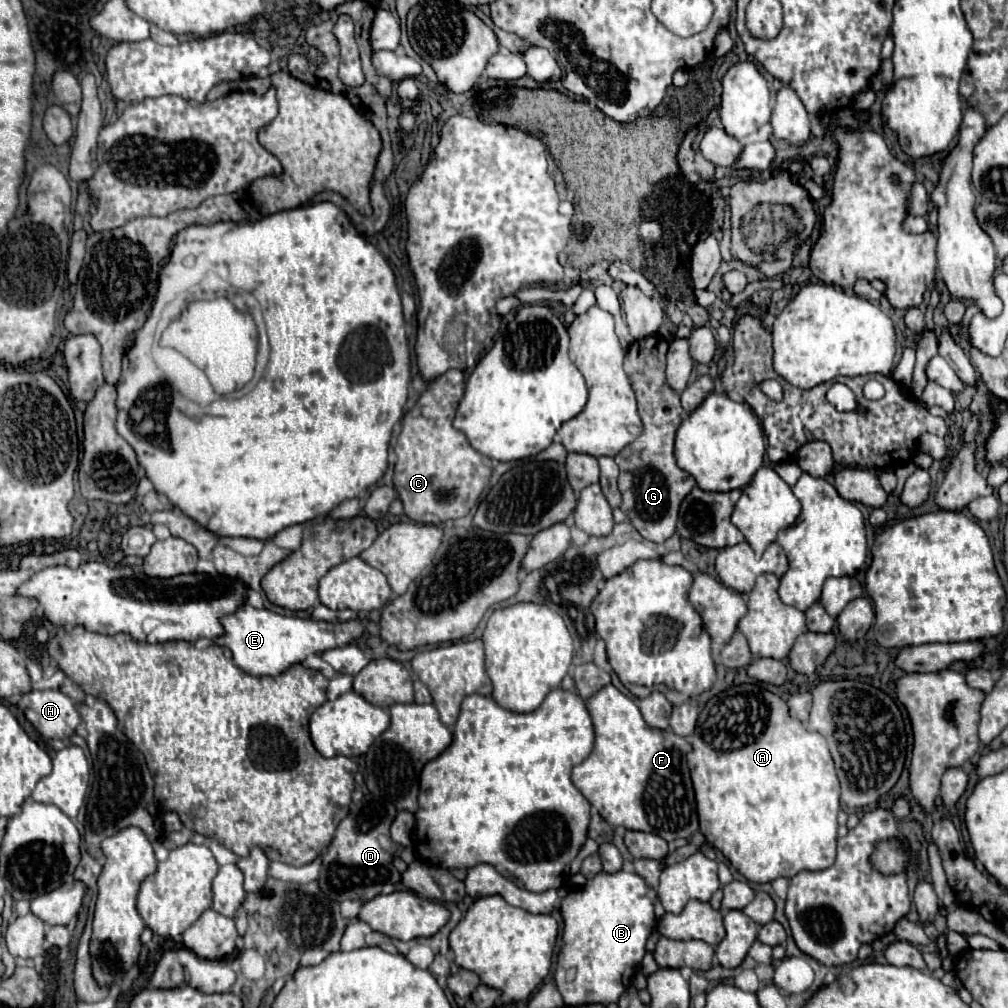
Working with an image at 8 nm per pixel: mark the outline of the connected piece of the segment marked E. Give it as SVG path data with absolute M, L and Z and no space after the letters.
M248 603L240 605L234 613L228 613L220 619L224 635L214 639L214 645L232 651L234 663L248 675L280 675L294 663L300 663L312 653L322 653L334 647L342 647L352 639L364 633L364 621L348 623L328 623L316 619L300 619L292 615L278 615L270 609L256 609Z

